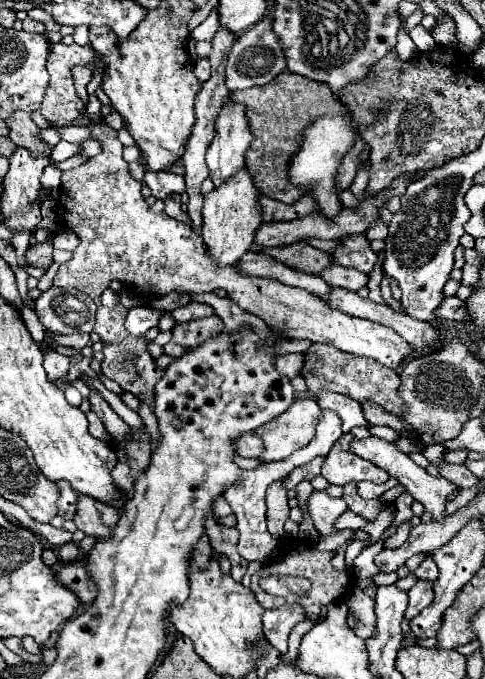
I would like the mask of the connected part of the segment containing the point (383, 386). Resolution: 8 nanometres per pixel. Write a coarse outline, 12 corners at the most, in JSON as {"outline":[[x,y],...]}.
{"outline":[[326,344],[306,352],[302,376],[318,390],[370,398],[402,412],[398,374]]}

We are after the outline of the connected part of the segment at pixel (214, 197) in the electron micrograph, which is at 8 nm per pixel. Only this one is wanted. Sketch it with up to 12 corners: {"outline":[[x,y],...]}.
{"outline":[[242,168],[204,196],[198,232],[220,268],[236,264],[262,224]]}

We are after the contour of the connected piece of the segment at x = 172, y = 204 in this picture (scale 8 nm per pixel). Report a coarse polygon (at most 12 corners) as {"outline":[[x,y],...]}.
{"outline":[[166,198],[164,212],[184,224],[190,224],[190,216],[180,210],[178,198]]}

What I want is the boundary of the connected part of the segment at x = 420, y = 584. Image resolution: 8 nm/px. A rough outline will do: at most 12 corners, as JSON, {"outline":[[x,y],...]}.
{"outline":[[430,580],[408,590],[406,616],[414,618],[434,600]]}

